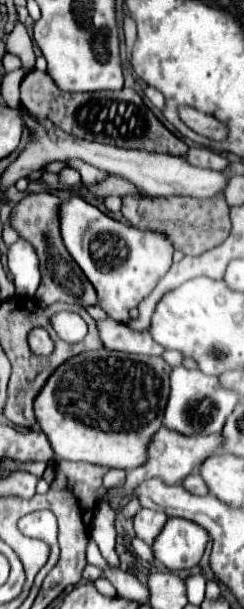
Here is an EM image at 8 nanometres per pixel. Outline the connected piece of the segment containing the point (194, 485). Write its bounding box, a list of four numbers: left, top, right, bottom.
[180,473,208,495]

